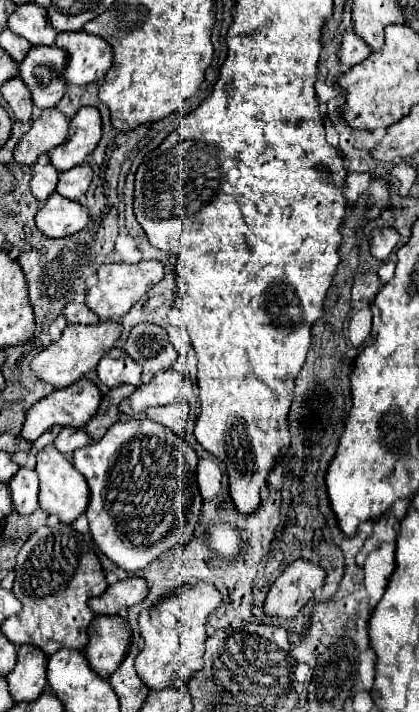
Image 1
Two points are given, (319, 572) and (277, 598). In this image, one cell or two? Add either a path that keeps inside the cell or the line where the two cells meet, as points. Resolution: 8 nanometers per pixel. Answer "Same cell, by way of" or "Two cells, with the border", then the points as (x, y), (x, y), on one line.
Same cell, by way of (296, 571), (284, 585), (282, 598)

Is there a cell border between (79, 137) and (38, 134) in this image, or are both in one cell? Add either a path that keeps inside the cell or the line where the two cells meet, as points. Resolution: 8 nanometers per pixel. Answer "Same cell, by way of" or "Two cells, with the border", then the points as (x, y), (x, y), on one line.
Two cells, with the border (49, 153), (50, 150), (57, 148), (58, 146), (60, 146), (60, 144), (64, 144), (64, 142), (66, 142), (66, 140), (68, 139), (70, 118)

